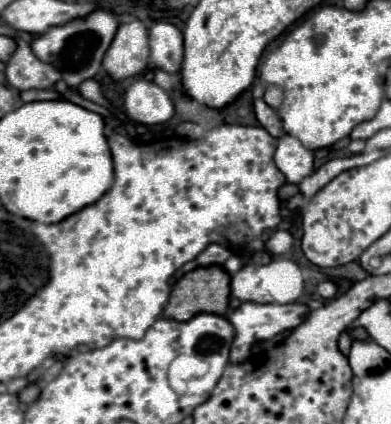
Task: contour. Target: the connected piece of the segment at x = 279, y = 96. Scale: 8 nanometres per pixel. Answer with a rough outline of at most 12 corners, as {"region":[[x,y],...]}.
{"region":[[269,86],[263,100],[271,108],[279,108],[283,102],[283,90]]}

